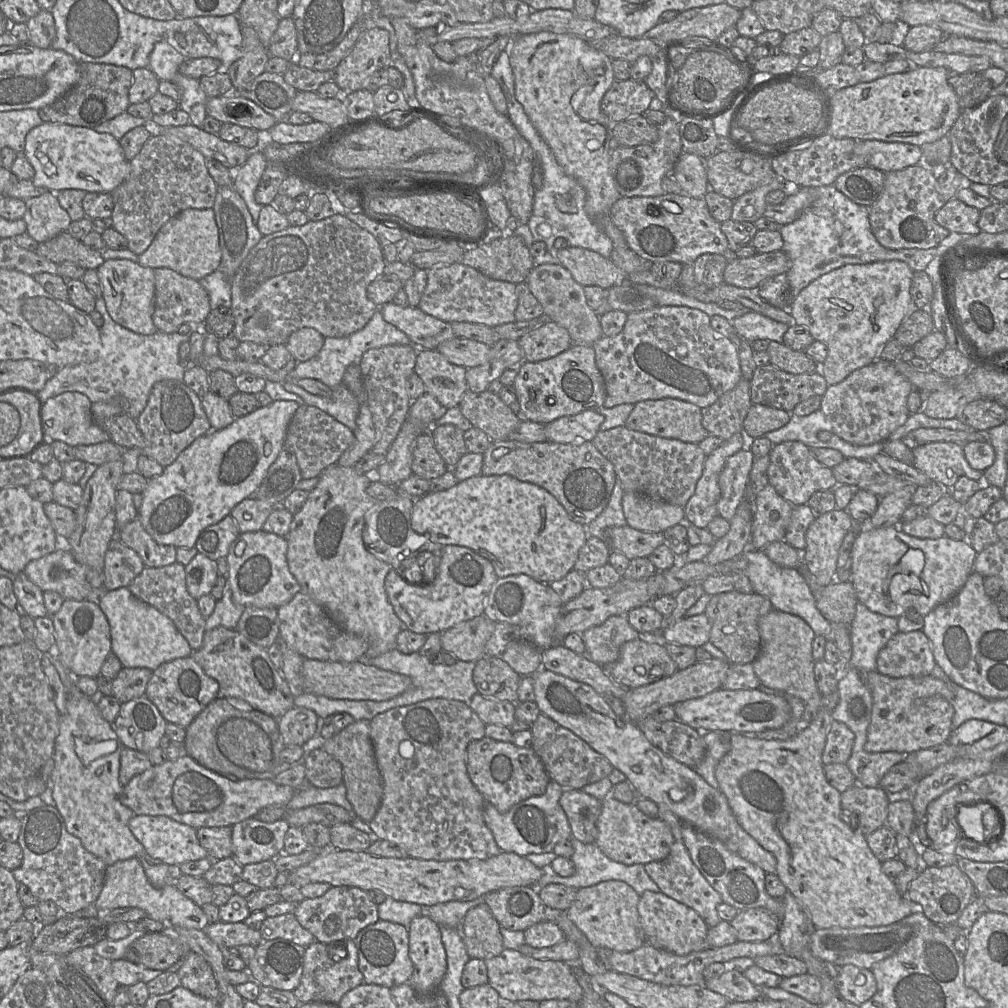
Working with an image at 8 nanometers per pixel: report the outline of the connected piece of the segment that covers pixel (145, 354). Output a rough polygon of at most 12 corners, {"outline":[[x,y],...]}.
{"outline":[[104,320],[97,360],[60,368],[37,393],[122,399],[137,420],[156,382],[183,382],[192,332],[135,333]]}

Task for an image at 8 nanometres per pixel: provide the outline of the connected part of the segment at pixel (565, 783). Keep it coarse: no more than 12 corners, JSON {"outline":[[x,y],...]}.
{"outline":[[540,713],[532,748],[564,789],[608,778],[614,767]]}

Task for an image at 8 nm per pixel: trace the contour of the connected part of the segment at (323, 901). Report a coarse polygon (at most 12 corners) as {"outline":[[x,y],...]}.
{"outline":[[332,886],[293,911],[316,941],[354,940],[379,920],[358,887]]}

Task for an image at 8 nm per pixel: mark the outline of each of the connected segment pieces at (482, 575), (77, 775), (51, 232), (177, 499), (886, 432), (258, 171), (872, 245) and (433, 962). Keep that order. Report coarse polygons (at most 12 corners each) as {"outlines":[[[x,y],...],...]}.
{"outlines":[[[442,546],[435,578],[391,569],[385,590],[408,630],[442,633],[484,614],[492,563]],[[78,687],[48,787],[106,866],[146,853],[119,800],[123,747]],[[47,191],[25,201],[23,219],[38,243],[72,220]],[[296,401],[198,437],[139,510],[159,544],[194,548],[261,484]],[[877,359],[828,385],[820,408],[853,445],[910,415],[910,381]],[[254,150],[233,171],[233,187],[256,225],[264,205],[255,191],[267,166]],[[834,185],[782,225],[796,297],[847,264],[900,260],[925,271],[936,248],[893,250],[870,207]],[[425,915],[408,929],[413,974],[422,995],[447,970],[440,926]]]}

